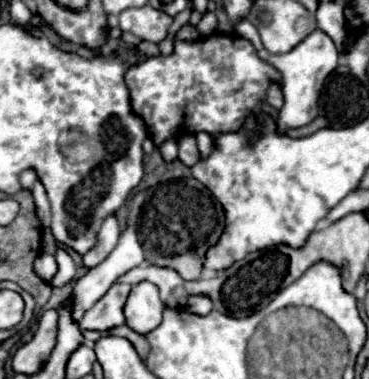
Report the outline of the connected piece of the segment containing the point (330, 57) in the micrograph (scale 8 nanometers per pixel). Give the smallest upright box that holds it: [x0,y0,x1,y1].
[235,18,339,132]

